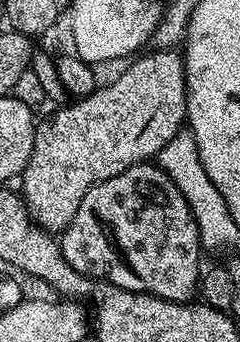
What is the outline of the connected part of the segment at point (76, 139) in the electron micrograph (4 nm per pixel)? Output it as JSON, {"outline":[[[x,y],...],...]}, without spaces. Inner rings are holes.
{"outline":[[[151,50],[148,56],[142,56],[132,59],[132,64],[104,88],[96,87],[88,96],[71,102],[75,104],[56,107],[56,112],[48,120],[38,121],[32,156],[21,175],[21,195],[31,212],[31,219],[40,228],[46,228],[52,234],[62,233],[69,222],[73,222],[73,214],[77,214],[81,198],[85,198],[94,184],[113,178],[135,164],[158,157],[161,146],[165,146],[169,138],[184,127],[187,119],[187,83],[182,55],[175,50]]]}

